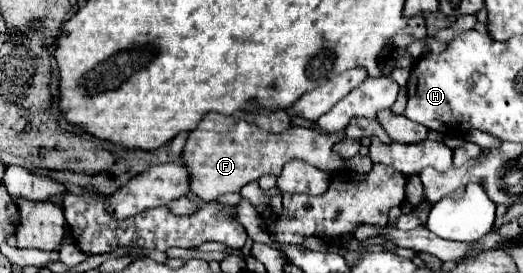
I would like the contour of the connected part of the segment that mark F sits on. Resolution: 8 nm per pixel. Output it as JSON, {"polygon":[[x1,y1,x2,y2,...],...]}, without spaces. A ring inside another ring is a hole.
{"polygon":[[208,113,206,117,202,117,200,125,188,135,188,141,182,151,182,163,186,165,190,175,192,195,204,203,210,203,224,193,240,191,246,183,258,181,262,175,278,177,284,163,294,159,306,161,308,165,326,173,346,169,346,161,342,161,332,151,332,145,342,137,344,133,322,133,318,127,294,127,282,135,274,135,240,117]]}

